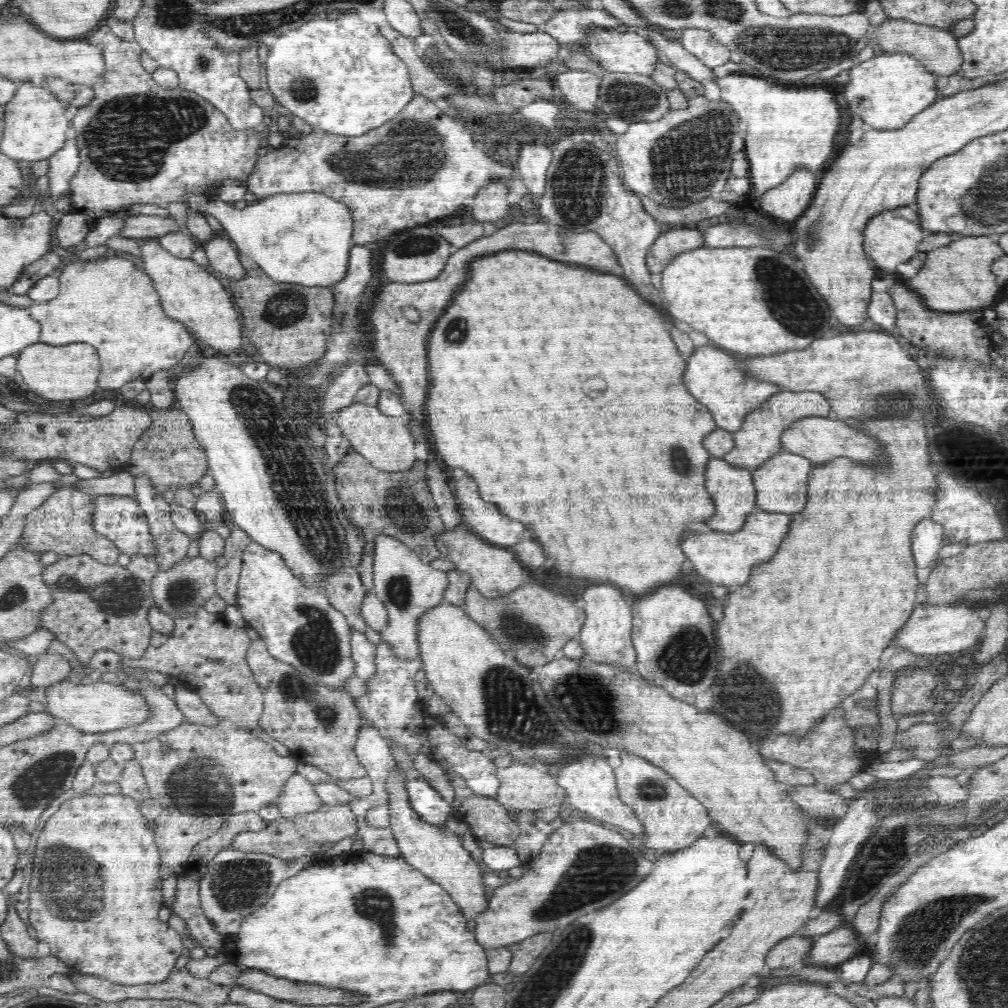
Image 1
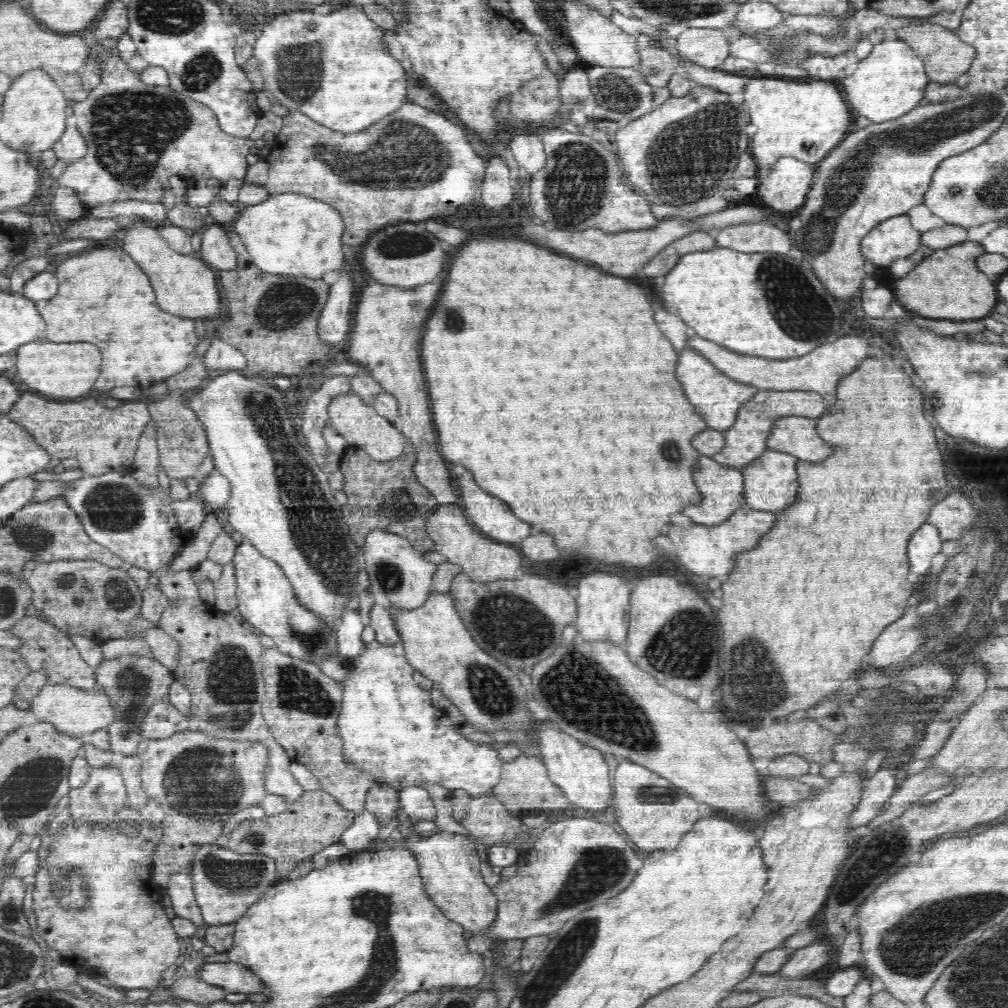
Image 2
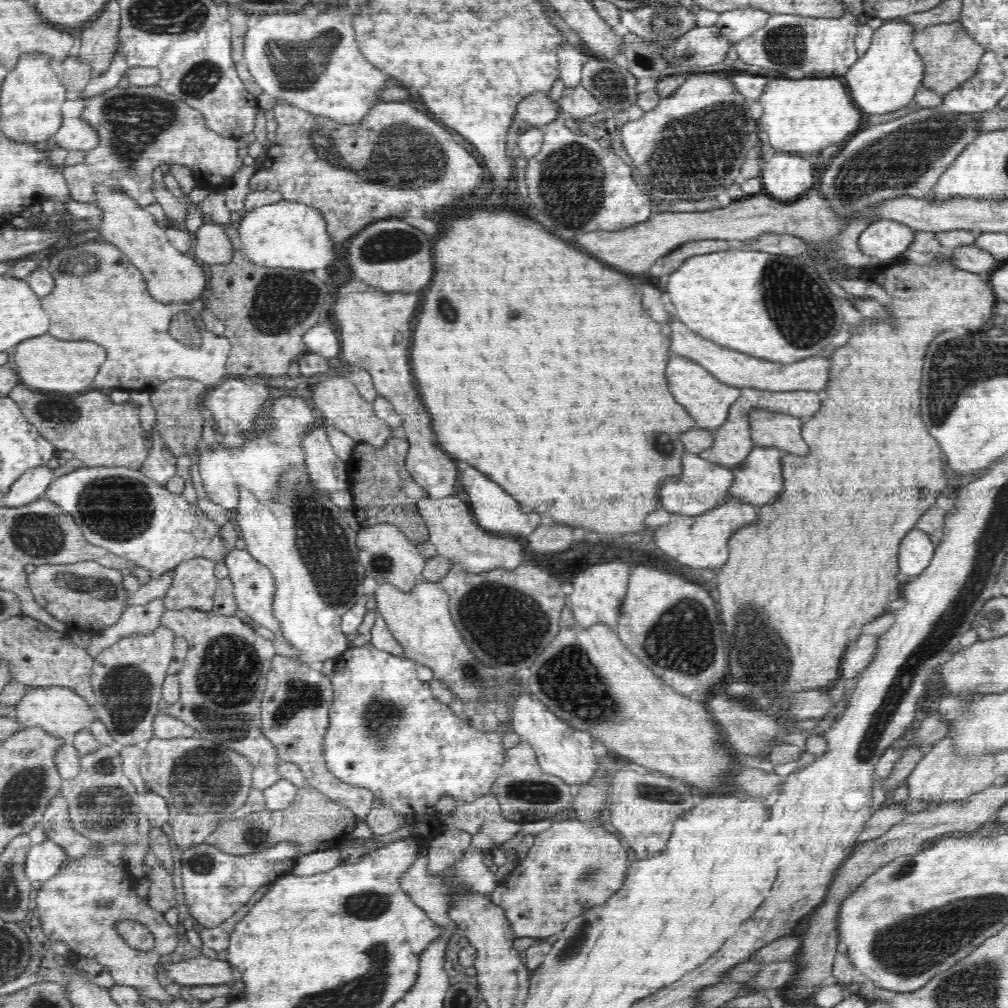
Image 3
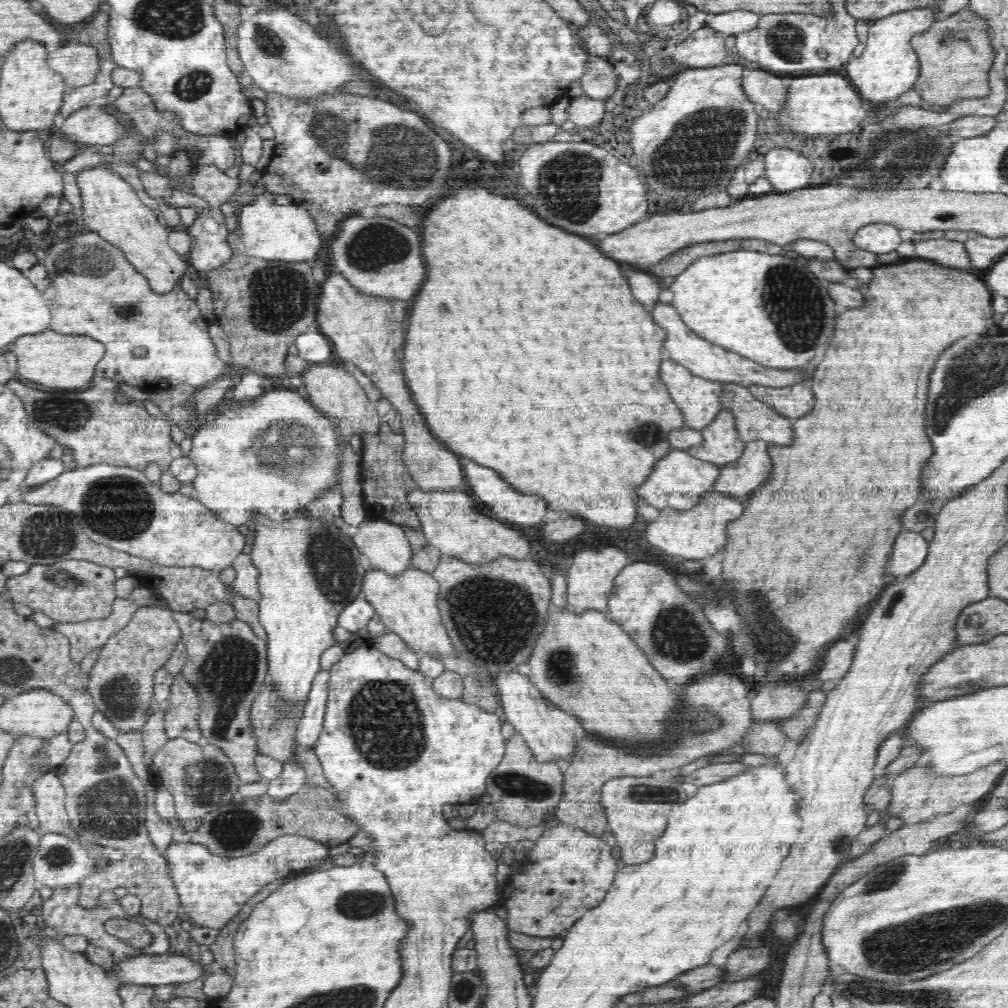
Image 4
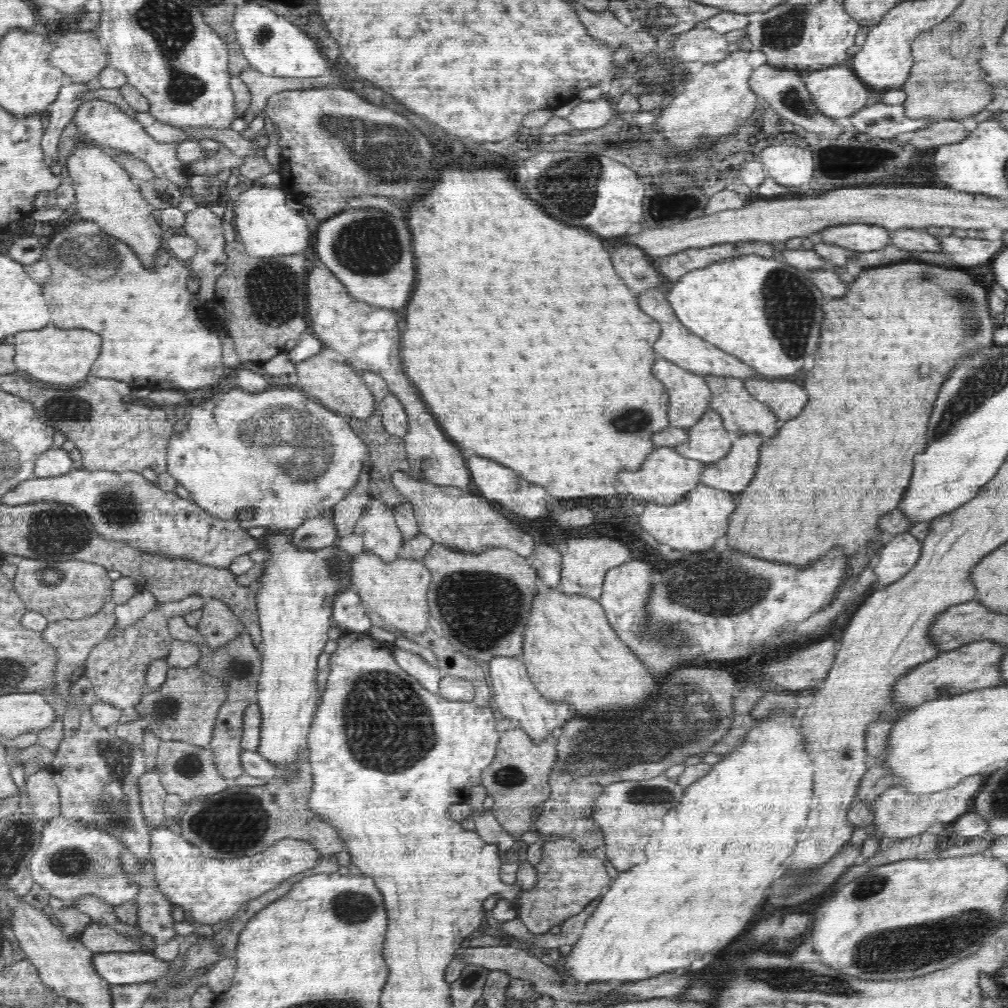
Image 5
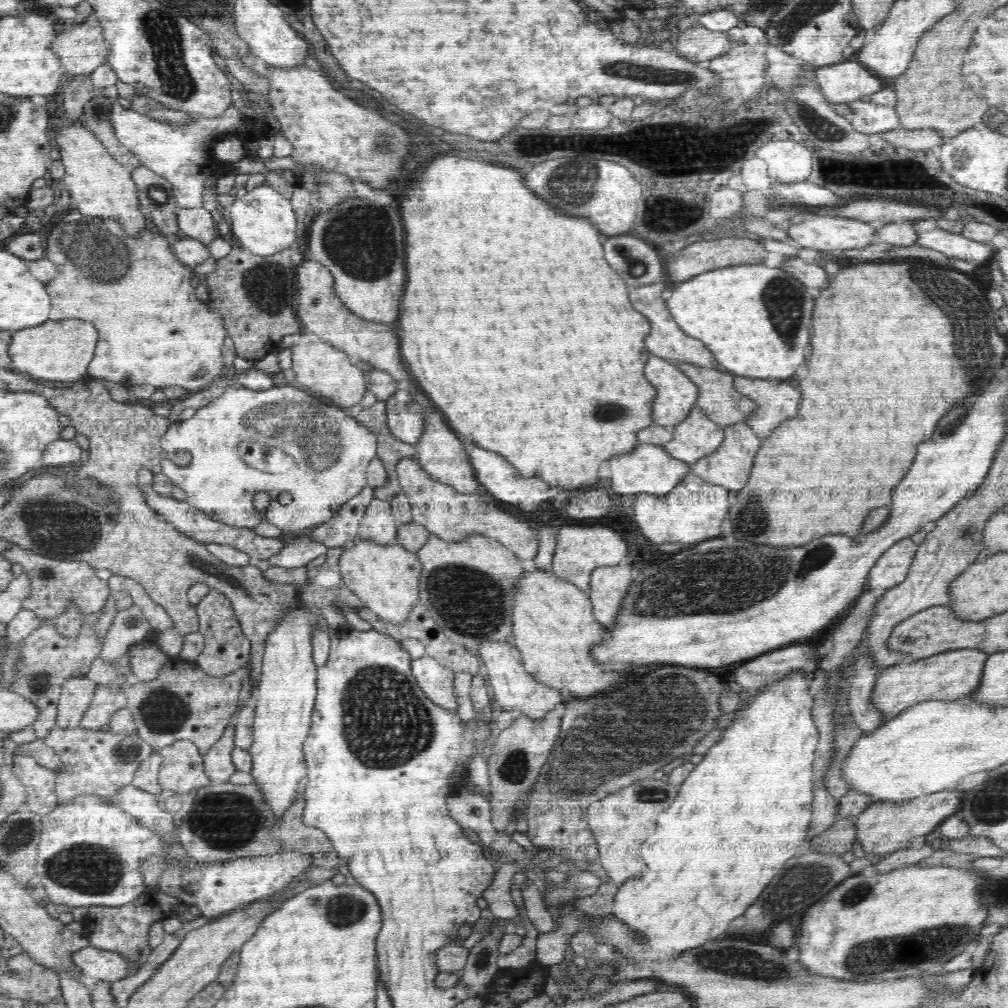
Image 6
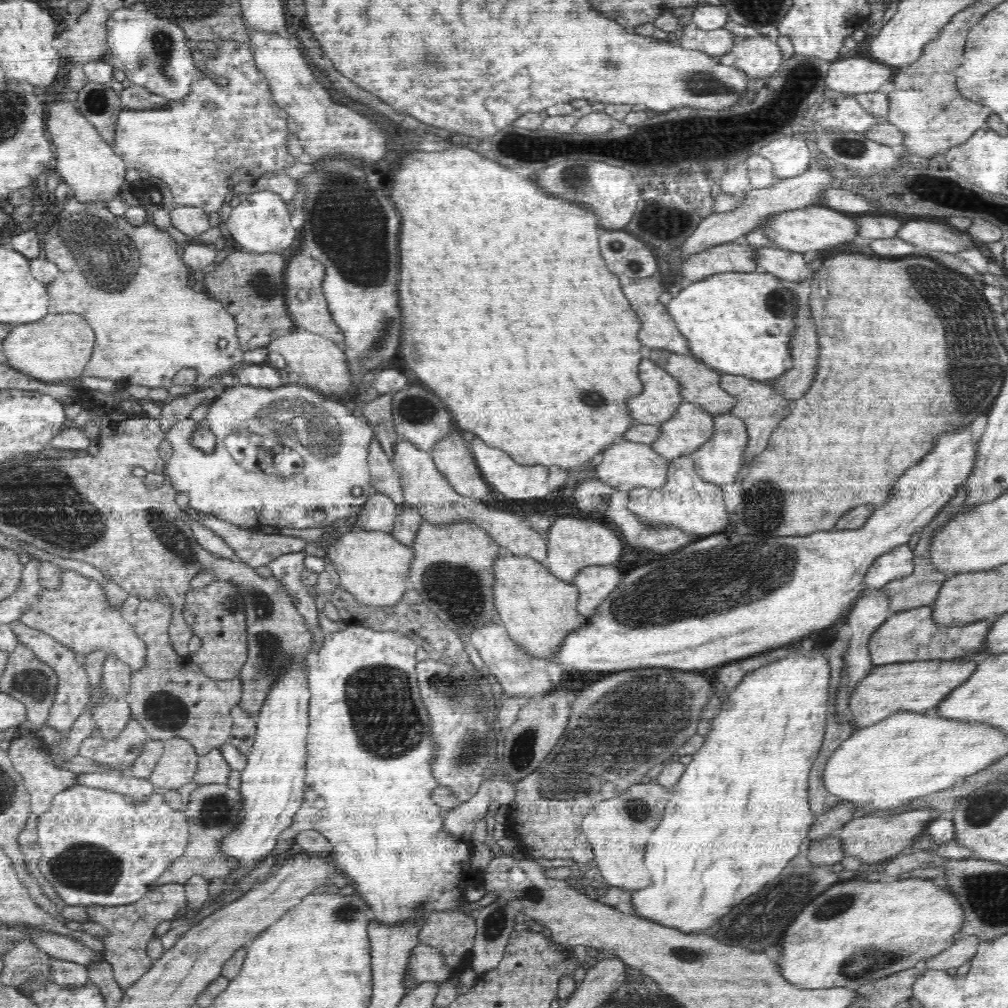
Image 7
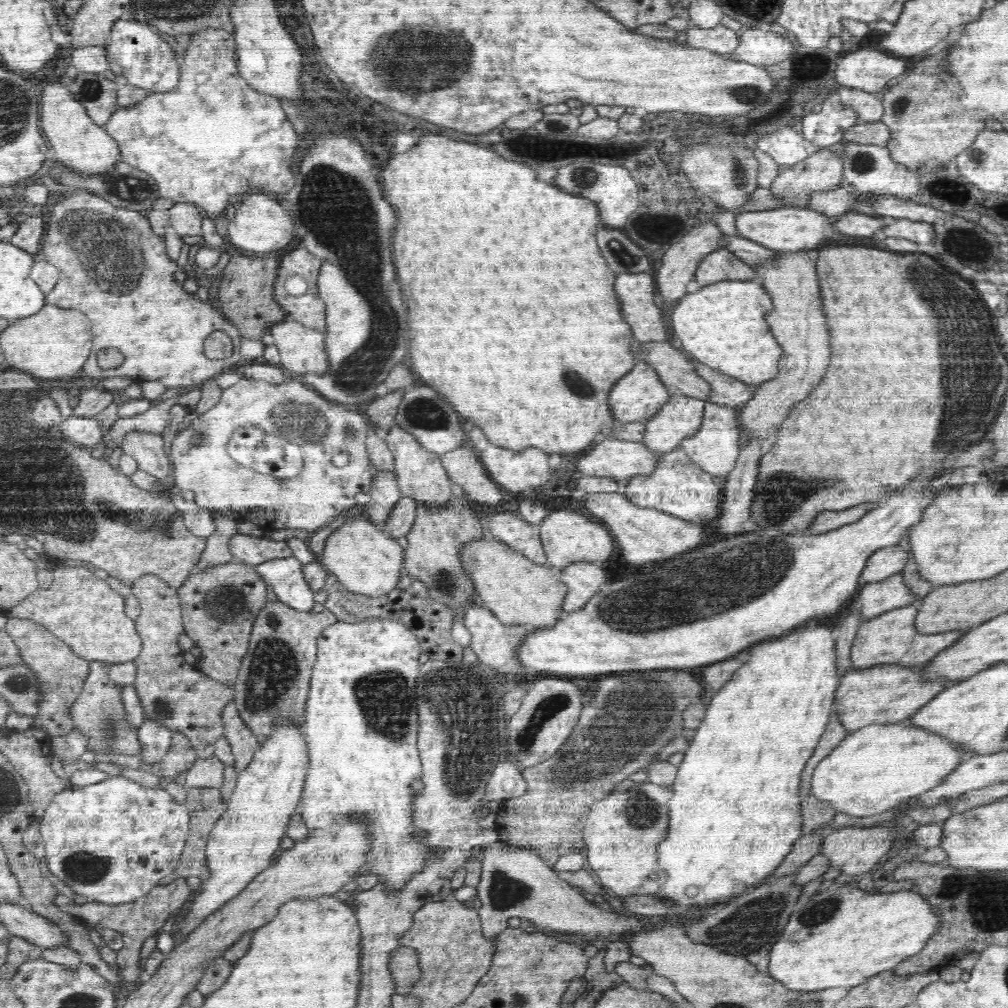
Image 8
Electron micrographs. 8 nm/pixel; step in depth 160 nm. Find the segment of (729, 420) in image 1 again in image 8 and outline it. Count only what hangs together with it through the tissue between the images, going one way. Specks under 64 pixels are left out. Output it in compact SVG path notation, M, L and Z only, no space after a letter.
M640 361L636 362L628 374L625 374L619 381L615 382L613 388L610 389L607 403L611 408L613 419L619 425L640 421L646 422L657 414L658 410L669 401L671 396L672 394L662 384L661 378L652 366Z

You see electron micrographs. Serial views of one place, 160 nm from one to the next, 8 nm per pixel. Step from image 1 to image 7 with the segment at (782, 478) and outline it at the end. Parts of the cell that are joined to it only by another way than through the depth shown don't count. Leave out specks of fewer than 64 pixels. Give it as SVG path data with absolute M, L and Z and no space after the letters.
M732 412L716 415L713 419L714 432L710 440L689 454L693 460L695 472L705 482L718 486L740 482L744 466L742 455L748 440L745 422Z

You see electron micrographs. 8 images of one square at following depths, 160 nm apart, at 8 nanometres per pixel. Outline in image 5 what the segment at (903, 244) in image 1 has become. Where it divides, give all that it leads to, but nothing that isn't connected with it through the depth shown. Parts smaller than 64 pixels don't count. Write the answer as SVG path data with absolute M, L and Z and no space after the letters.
M854 223L831 226L810 238L815 242L816 238L820 238L820 242L856 253L872 252L891 244L891 231L883 226Z

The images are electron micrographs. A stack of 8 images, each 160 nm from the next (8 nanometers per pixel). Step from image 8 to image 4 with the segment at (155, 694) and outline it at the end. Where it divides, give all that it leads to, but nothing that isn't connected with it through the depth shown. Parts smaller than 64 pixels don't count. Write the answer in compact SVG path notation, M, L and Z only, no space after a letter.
M181 673L175 675L171 693L165 704L167 709L163 716L162 727L167 737L184 738L194 743L203 742L202 729L198 725L200 697Z

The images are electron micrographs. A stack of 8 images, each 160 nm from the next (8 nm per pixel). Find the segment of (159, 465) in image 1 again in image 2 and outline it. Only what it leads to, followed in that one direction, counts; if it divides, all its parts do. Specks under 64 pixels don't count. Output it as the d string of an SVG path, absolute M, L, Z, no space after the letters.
M203 339L195 348L196 360L188 368L165 380L168 396L148 404L151 421L156 423L156 444L160 453L160 469L166 471L171 480L192 479L197 474L201 460L211 452L204 425L197 420L196 413L188 406L187 395L201 388L211 375L205 369L201 358L212 340Z

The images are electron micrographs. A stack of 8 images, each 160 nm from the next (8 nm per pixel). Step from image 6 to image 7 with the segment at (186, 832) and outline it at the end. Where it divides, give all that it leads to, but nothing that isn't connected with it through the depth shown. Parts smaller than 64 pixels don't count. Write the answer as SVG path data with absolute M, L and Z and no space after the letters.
M225 784L198 785L191 792L184 814L189 822L189 838L184 854L156 881L158 885L170 883L185 884L193 874L200 874L209 881L218 876L227 876L237 867L235 858L228 858L221 852L221 838L225 837L239 823L242 799L239 789Z

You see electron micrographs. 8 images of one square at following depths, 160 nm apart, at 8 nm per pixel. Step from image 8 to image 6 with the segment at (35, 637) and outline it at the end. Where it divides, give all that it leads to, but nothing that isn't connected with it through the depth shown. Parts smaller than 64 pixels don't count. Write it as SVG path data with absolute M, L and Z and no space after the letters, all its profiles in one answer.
M87 676L70 677L61 686L61 694L57 702L55 726L69 729L79 726L85 710L92 702L97 684Z

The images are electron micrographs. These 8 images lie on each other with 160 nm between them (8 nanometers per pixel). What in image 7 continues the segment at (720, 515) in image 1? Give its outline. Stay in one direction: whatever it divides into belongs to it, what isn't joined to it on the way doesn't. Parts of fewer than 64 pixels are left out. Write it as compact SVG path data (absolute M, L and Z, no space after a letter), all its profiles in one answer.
M621 440L620 444L612 443L601 453L602 461L594 468L596 478L617 490L658 489L666 484L670 460L661 457L650 445Z

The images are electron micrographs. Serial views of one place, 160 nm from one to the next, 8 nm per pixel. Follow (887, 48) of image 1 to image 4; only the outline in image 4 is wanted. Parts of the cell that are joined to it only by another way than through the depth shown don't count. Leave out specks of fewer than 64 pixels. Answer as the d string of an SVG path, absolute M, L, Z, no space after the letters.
M967 7L956 15L939 18L926 32L911 38L912 50L916 52L920 65L920 74L911 89L922 97L925 104L952 106L956 100L984 98L990 94L988 72L996 54L986 22Z

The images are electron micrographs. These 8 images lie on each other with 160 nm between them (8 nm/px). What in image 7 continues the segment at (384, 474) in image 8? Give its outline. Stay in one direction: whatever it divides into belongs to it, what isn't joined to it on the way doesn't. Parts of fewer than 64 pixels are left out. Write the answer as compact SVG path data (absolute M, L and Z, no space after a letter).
M375 493L361 507L355 526L370 532L391 533L398 512L399 508L386 494Z

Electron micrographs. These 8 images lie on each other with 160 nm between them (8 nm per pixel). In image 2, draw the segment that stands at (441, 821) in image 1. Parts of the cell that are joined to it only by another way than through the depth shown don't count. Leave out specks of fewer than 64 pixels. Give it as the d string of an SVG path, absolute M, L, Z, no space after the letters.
M406 786L399 791L399 797L403 812L408 816L407 821L417 823L420 820L435 820L437 810L424 787Z

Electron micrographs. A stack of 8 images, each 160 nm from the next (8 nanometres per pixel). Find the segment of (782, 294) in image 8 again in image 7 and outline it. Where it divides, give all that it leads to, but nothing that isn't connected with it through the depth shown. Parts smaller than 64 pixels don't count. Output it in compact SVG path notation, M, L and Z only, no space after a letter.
M798 302L796 330L794 330L794 338L790 340L794 366L790 370L785 370L781 377L770 381L773 389L792 403L796 398L802 398L806 390L810 390L810 386L814 384L816 366L818 366L818 334L816 334L812 316L804 308L806 306Z

